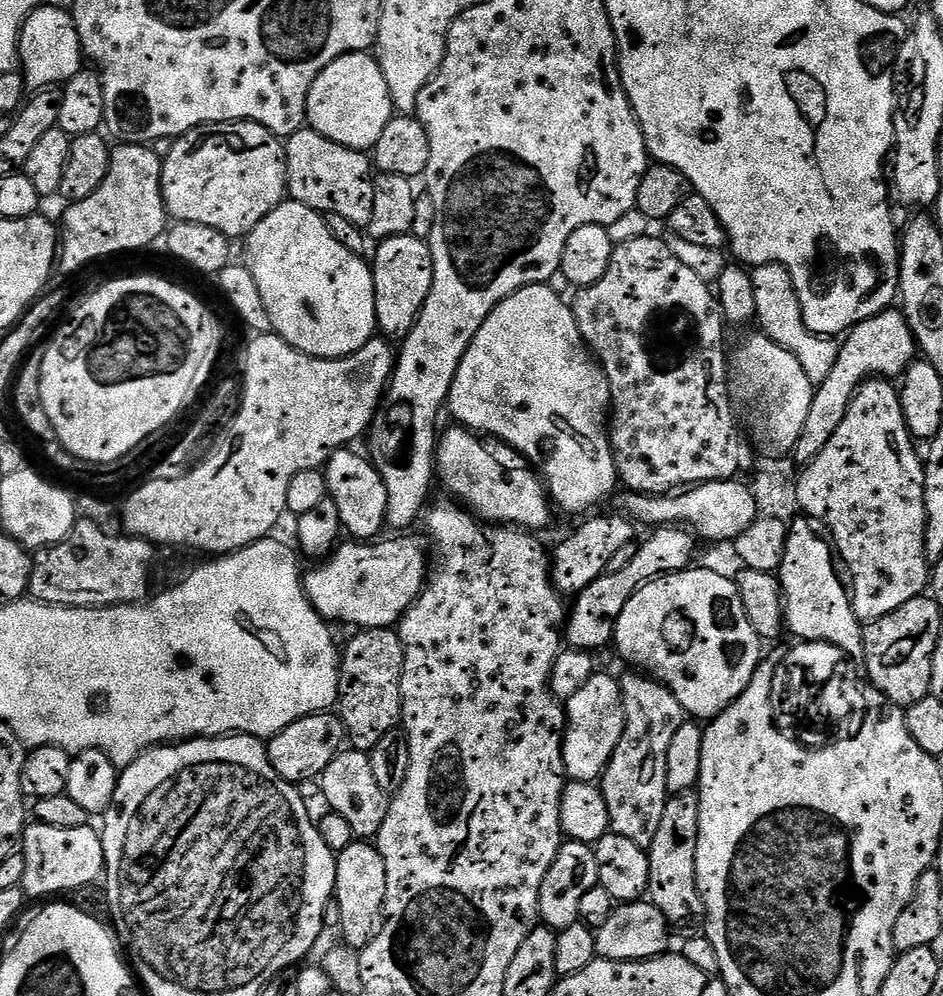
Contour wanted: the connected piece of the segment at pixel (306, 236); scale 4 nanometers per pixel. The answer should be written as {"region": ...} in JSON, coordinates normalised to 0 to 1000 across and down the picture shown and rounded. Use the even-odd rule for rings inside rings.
{"region":[[[305,199],[261,238],[261,267],[274,283],[288,333],[327,357],[353,361],[384,351],[400,336],[397,279],[391,262],[378,257],[346,227],[344,217]]]}

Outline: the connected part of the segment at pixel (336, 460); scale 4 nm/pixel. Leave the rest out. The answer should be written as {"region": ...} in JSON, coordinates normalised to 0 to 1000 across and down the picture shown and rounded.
{"region":[[[372,449],[359,450],[349,460],[341,473],[348,489],[348,501],[358,508],[361,529],[370,539],[390,544],[404,537],[409,530],[409,484],[389,457],[373,454]]]}

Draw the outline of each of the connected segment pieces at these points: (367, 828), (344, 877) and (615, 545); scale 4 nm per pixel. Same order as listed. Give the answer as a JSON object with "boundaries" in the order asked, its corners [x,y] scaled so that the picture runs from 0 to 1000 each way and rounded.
{"boundaries":[[[[363,753],[346,769],[346,773],[337,781],[341,793],[346,797],[346,805],[350,805],[352,814],[363,817],[371,828],[374,840],[398,841],[401,833],[405,833],[405,825],[409,825],[413,796],[401,789],[397,781],[397,769],[392,769],[392,758],[389,755]]],[[[375,845],[367,849],[356,860],[356,895],[354,906],[361,919],[359,939],[365,939],[364,947],[370,952],[384,953],[392,950],[401,938],[405,938],[407,929],[407,907],[409,906],[409,865],[405,865],[405,857],[398,846]]],[[[625,517],[620,526],[615,526],[594,547],[587,550],[587,561],[584,563],[585,586],[591,594],[599,599],[610,599],[626,584],[641,577],[647,568],[647,560],[659,548],[671,545],[676,541],[676,527],[665,517],[657,518],[628,518]]]]}

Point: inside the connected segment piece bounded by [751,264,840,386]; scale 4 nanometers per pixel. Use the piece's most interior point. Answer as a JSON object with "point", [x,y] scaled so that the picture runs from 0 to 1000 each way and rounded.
{"point":[825,312]}

